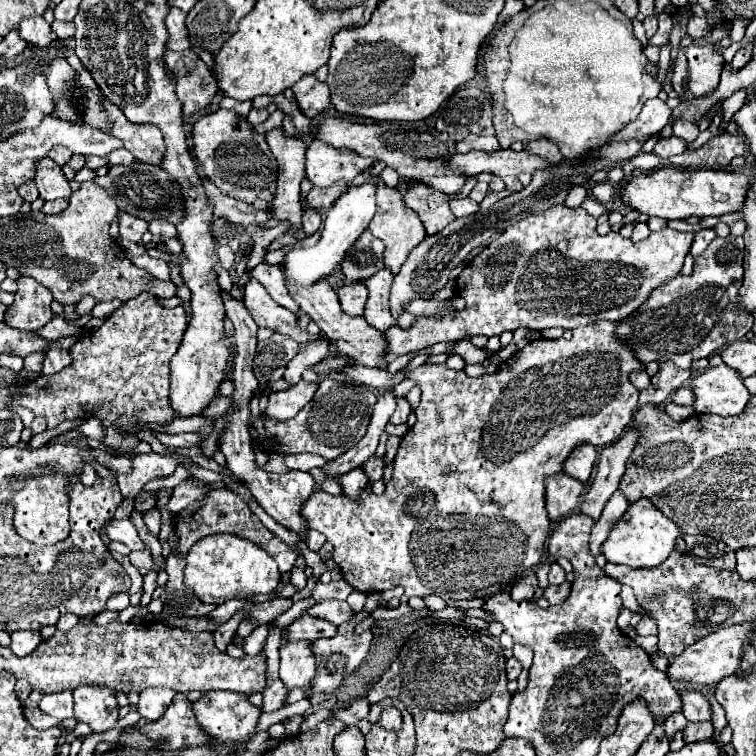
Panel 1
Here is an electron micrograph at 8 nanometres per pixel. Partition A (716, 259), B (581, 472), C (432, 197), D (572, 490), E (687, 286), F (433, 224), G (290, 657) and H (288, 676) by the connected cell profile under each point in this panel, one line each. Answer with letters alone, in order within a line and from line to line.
A E
B
C F
D
G H

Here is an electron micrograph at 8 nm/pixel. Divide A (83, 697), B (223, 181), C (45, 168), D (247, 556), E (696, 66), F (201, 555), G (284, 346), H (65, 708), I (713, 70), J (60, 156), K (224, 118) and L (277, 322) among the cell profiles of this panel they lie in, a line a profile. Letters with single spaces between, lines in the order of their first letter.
A
B K
C
D F
E I
G
H
J
L

